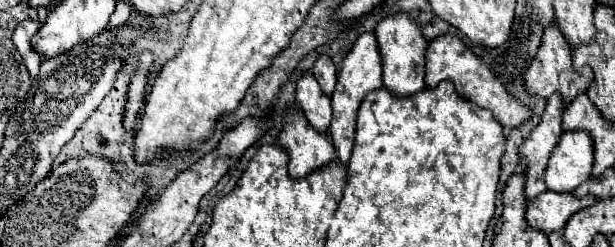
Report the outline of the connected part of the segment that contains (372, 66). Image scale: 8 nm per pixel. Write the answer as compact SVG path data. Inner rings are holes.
M364 33L356 39L352 51L346 55L346 59L342 63L342 69L338 73L336 91L332 95L334 115L332 115L332 123L330 123L330 139L334 143L334 149L338 153L338 161L342 165L348 165L348 159L350 159L350 153L352 153L358 107L364 101L364 97L378 87L382 87L382 61L380 61L376 37L374 37L374 33Z

